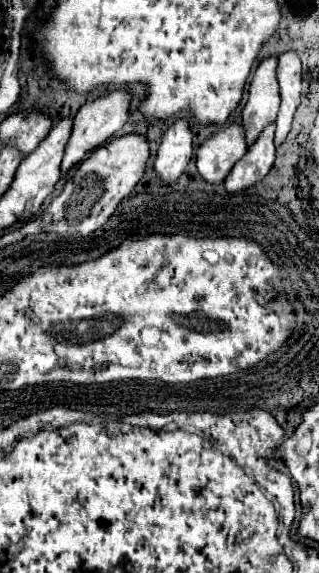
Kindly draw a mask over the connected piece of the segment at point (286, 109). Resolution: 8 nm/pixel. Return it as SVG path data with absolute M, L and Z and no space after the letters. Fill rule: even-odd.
M284 52L278 56L276 78L280 84L282 104L276 118L274 144L280 146L292 128L292 116L300 106L300 96L302 96L302 64L296 52Z

